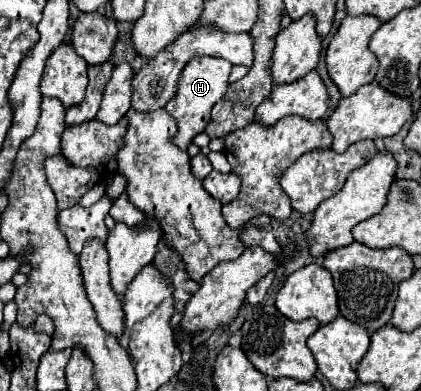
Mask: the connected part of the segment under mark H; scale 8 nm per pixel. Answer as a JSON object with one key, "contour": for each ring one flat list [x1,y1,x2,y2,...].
{"contour":[[193,57,189,65,185,65,179,81,177,81,177,93,175,97,165,105,165,111,175,117,179,133,173,139,173,143,187,151,195,135,203,133,207,127,207,121,211,119,211,109,221,97,227,93,229,87,229,73,231,73,231,63,225,59,215,59,215,57]]}

